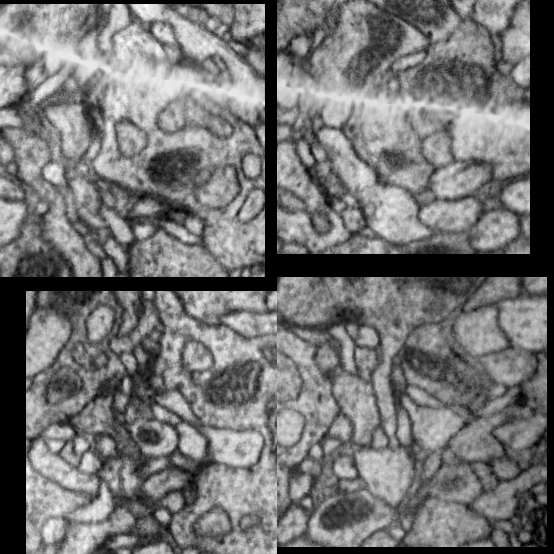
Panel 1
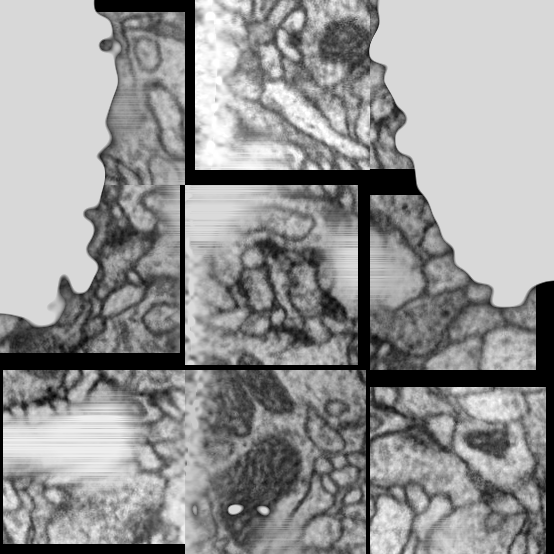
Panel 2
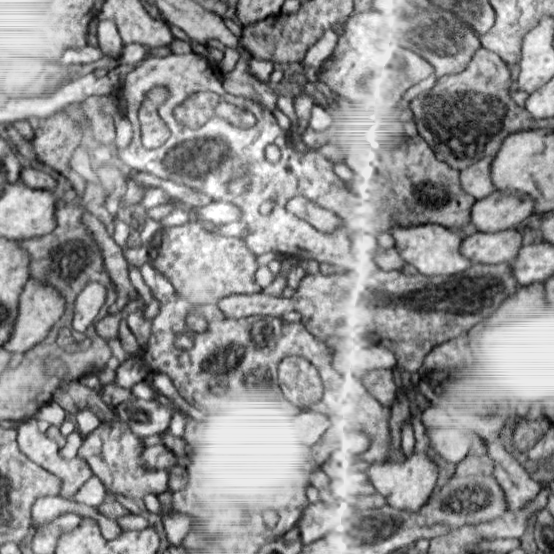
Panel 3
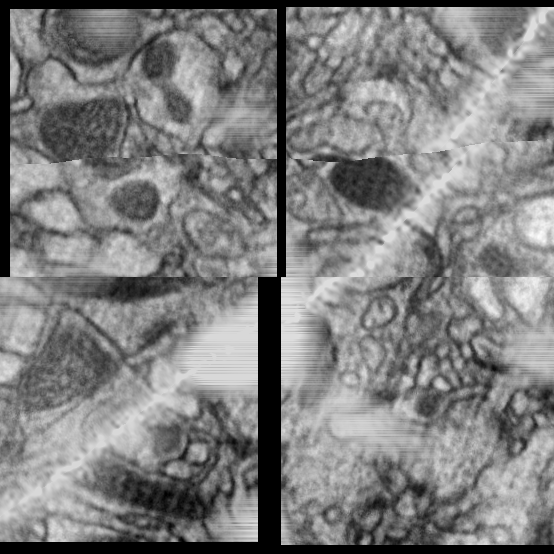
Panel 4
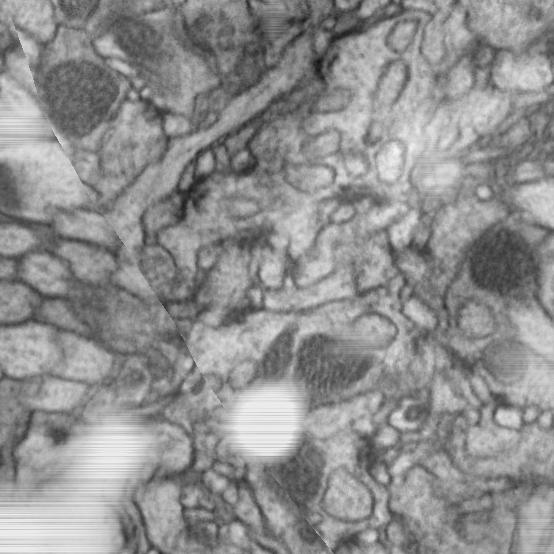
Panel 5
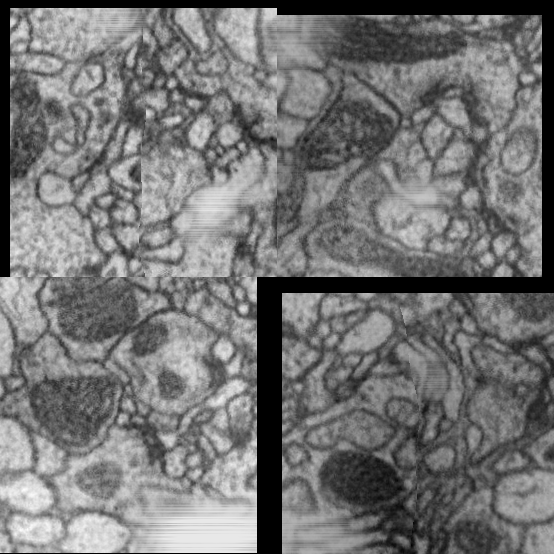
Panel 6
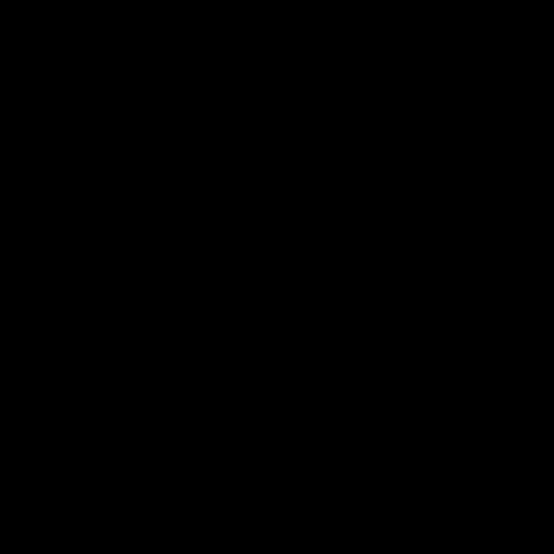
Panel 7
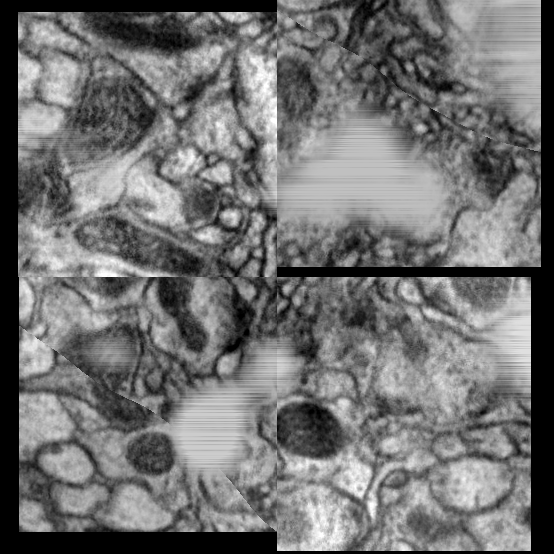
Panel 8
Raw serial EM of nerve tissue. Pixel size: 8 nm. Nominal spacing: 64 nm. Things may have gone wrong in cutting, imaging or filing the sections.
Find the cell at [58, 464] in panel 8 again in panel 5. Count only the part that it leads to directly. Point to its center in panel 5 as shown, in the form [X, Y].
[98, 230]

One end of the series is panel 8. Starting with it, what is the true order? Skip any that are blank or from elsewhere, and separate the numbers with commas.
8, 4, 6, 3, 1, 5, 2

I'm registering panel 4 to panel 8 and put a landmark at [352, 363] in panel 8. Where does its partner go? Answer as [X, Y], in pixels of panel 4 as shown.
[379, 115]

